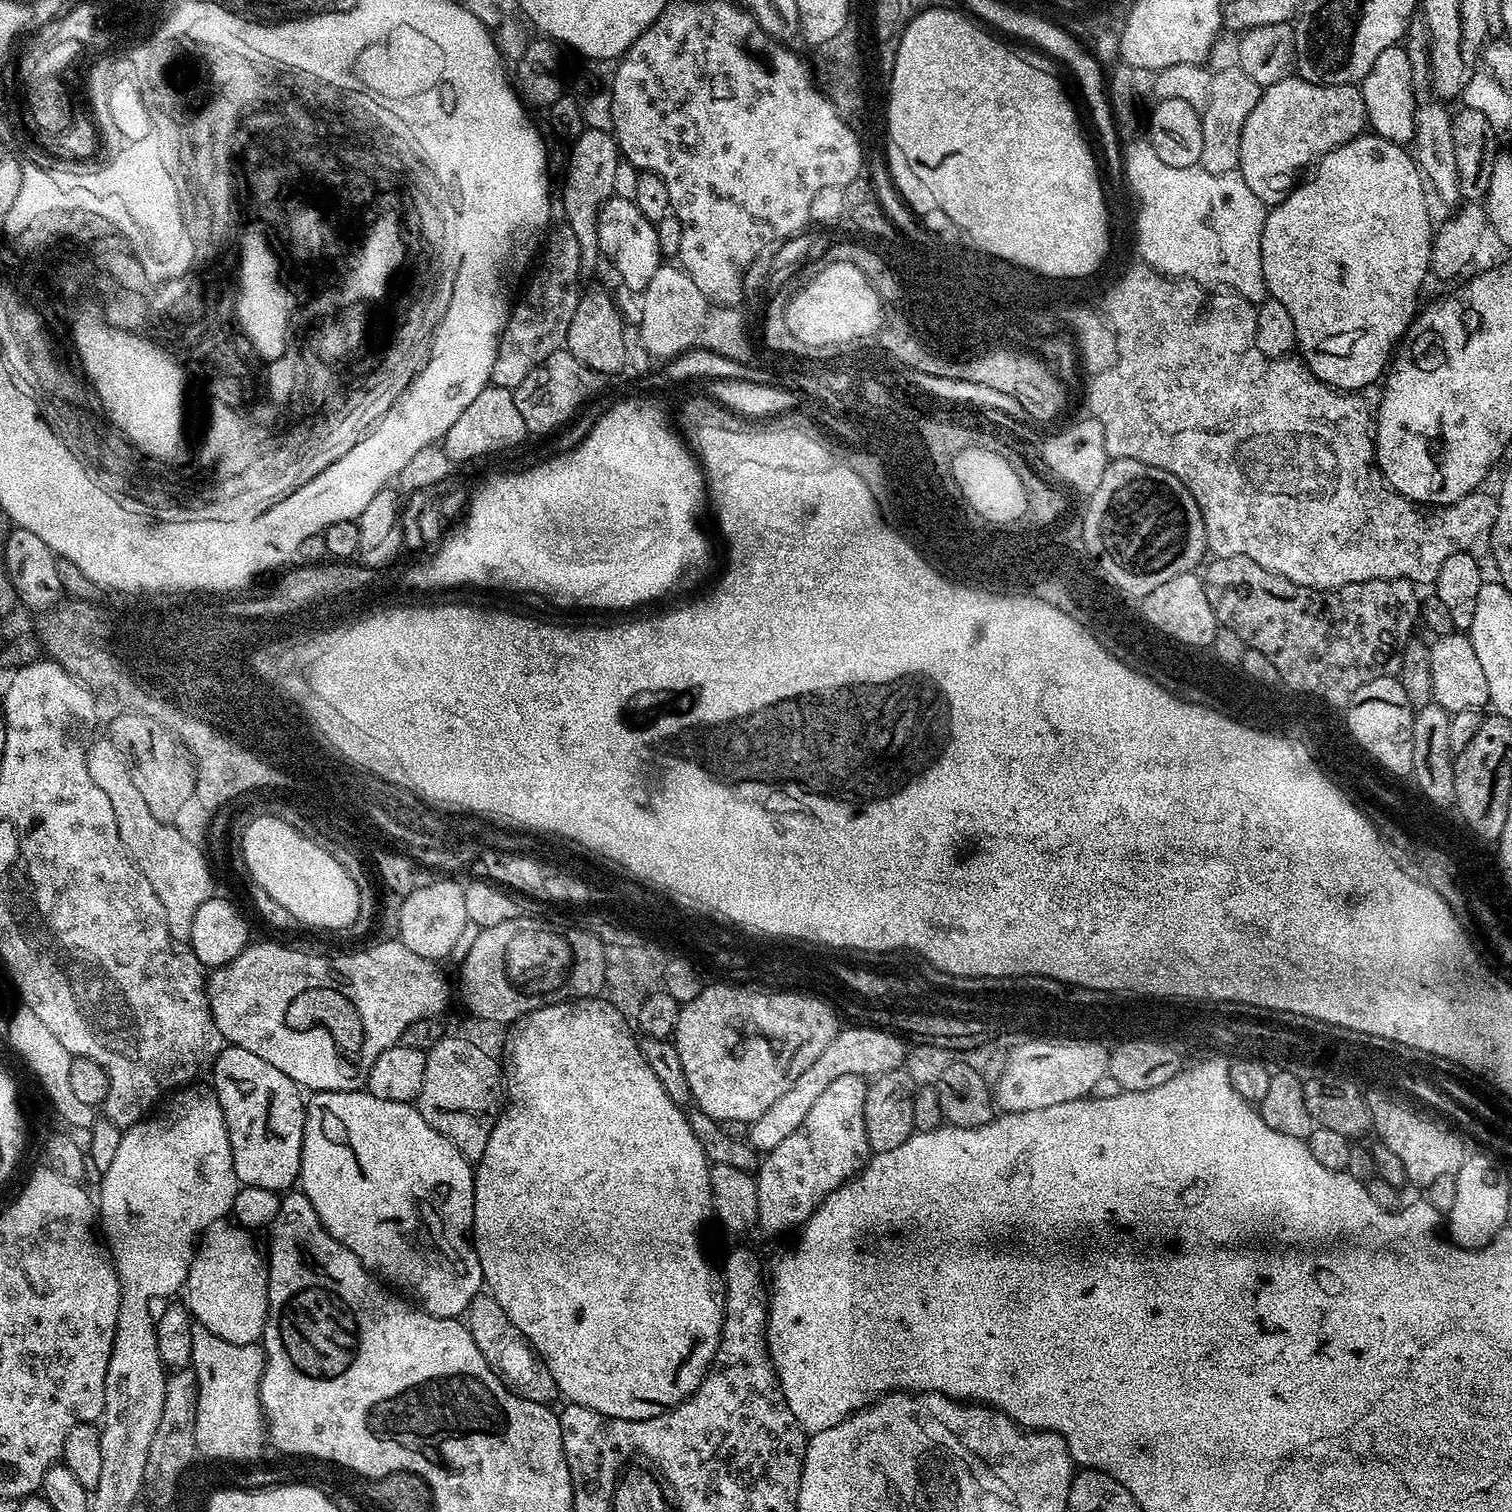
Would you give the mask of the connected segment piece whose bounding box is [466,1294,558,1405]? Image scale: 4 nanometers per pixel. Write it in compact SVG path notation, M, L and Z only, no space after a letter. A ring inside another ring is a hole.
M481 1294L472 1299L466 1313L466 1327L478 1350L482 1350L482 1358L486 1358L496 1375L507 1381L517 1396L547 1405L553 1403L552 1399L557 1399L556 1383L550 1370L491 1294Z

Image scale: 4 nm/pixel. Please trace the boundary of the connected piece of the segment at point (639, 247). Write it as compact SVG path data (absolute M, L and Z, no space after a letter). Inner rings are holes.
M616 194L600 207L598 238L601 253L616 263L616 272L624 279L625 286L633 288L637 294L643 293L662 265L655 223L647 220L631 199L623 200L620 194Z

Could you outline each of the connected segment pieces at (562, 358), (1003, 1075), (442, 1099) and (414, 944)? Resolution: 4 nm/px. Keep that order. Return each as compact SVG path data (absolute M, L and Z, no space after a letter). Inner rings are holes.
M561 350L550 354L546 362L542 362L514 390L518 414L522 414L522 422L526 422L529 433L534 437L544 436L555 428L563 429L567 420L604 388L606 377L596 373L589 366L584 366L574 358L574 354Z
M1024 1038L1012 1044L1012 1056L998 1064L996 1077L991 1077L994 1103L1004 1112L1042 1110L1062 1102L1083 1100L1091 1095L1098 1078L1108 1074L1104 1052L1093 1045L1056 1044L1052 1038Z
M445 1034L426 1052L426 1074L422 1078L422 1090L414 1101L414 1107L468 1161L479 1161L486 1150L490 1127L488 1112L495 1113L501 1104L502 1068L496 1065L495 1058L486 1049L479 1048L464 1036Z
M433 880L425 887L415 888L405 895L398 917L400 933L398 939L414 954L433 962L451 957L454 942L458 942L459 935L470 921L466 914L466 900L463 885L452 880Z

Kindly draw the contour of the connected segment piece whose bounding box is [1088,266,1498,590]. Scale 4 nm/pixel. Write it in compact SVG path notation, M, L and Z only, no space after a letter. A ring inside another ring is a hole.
M1139 266L1140 268L1132 268L1112 289L1109 290L1104 302L1103 311L1106 313L1106 320L1116 333L1116 360L1112 366L1104 372L1097 372L1091 377L1092 385L1088 388L1088 408L1091 419L1098 421L1102 426L1102 430L1106 434L1106 451L1112 460L1137 460L1146 466L1154 466L1158 470L1166 470L1170 474L1174 474L1184 485L1186 490L1194 498L1194 502L1198 506L1198 510L1202 514L1202 522L1206 530L1206 538L1208 539L1207 551L1213 557L1222 556L1245 556L1254 562L1258 562L1258 566L1262 566L1271 572L1277 572L1279 576L1285 576L1290 582L1294 582L1298 586L1306 586L1307 588L1318 588L1327 590L1330 588L1341 588L1347 584L1357 584L1358 582L1370 582L1371 580L1411 580L1417 586L1423 584L1431 585L1438 578L1438 570L1442 570L1442 562L1446 562L1446 558L1450 558L1450 554L1458 554L1459 552L1468 552L1471 556L1480 558L1492 547L1492 531L1496 525L1498 518L1498 500L1495 495L1492 496L1485 490L1477 490L1468 496L1463 496L1461 500L1456 500L1453 504L1441 504L1439 506L1421 506L1414 500L1407 498L1400 492L1395 492L1388 485L1388 479L1380 473L1379 467L1374 466L1374 432L1370 427L1370 412L1368 416L1368 404L1363 400L1363 395L1357 394L1352 390L1337 390L1330 387L1326 382L1318 379L1314 373L1304 363L1303 359L1295 358L1269 358L1266 354L1262 354L1262 350L1258 350L1256 345L1256 313L1254 304L1251 300L1244 300L1235 294L1221 294L1216 290L1209 290L1205 285L1196 283L1195 280L1187 278L1173 278L1165 276L1164 273L1156 271L1154 268L1147 266Z

